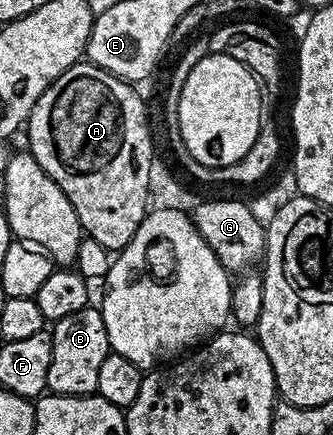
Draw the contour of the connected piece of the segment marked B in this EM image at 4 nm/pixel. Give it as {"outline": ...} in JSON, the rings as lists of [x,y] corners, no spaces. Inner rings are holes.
{"outline":[[[84,306],[82,312],[73,312],[51,327],[48,390],[53,394],[94,394],[98,391],[98,372],[102,368],[102,360],[106,360],[110,353],[110,347],[104,315],[94,306]]]}

